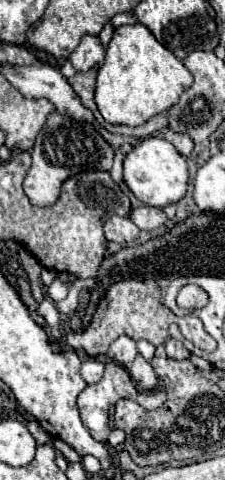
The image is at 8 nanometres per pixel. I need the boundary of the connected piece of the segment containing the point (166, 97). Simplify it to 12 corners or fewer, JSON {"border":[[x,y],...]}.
{"border":[[137,22],[115,30],[95,102],[141,126],[193,76]]}

